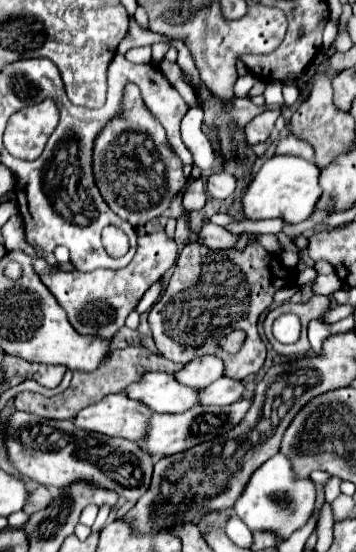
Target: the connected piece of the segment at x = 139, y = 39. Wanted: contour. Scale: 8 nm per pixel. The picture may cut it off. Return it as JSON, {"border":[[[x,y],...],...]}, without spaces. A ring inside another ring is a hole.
{"border":[[[130,19],[130,29],[128,35],[124,37],[124,41],[118,47],[118,53],[126,53],[130,47],[138,47],[138,45],[152,45],[152,43],[172,43],[172,41],[182,41],[182,39],[172,39],[166,35],[156,35],[148,29],[142,29],[136,19]]]}

